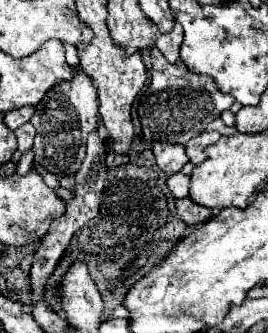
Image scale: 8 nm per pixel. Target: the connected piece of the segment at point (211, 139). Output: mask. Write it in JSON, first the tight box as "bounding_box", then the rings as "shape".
{"bounding_box":[185,131,221,165],"shape":[[[205,131],[205,133],[197,135],[197,137],[193,137],[191,141],[187,141],[185,149],[187,149],[189,163],[193,163],[193,165],[201,163],[201,161],[205,159],[205,147],[211,145],[211,143],[215,143],[219,137],[221,137],[221,135],[219,135],[217,131],[209,131],[209,133]]]}

